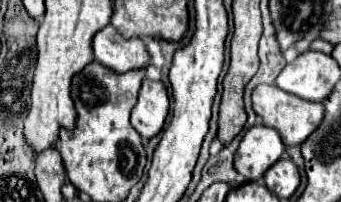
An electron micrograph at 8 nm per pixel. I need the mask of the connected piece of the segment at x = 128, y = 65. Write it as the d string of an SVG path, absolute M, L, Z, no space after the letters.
M111 24L95 34L93 56L115 72L145 68L149 64L145 44L139 38L123 38Z

